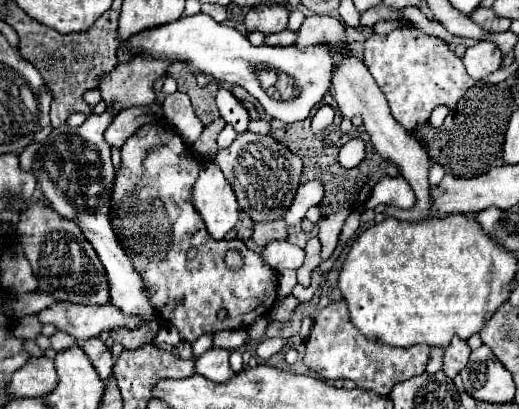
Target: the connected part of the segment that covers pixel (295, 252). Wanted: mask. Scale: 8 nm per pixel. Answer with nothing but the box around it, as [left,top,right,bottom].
[261,240,305,272]

